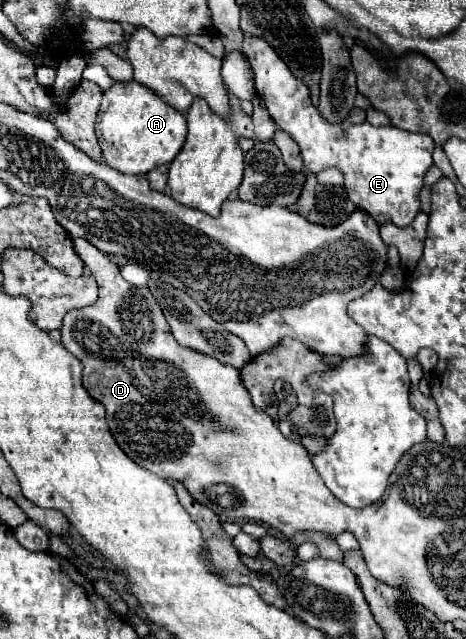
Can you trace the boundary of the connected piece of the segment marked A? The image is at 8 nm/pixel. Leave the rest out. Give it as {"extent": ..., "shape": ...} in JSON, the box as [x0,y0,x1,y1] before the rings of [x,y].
{"extent":[95,82,187,174],"shape":[[[115,82],[105,94],[95,124],[103,160],[123,174],[147,174],[161,164],[169,164],[185,144],[187,122],[181,112],[165,104],[143,84]]]}

